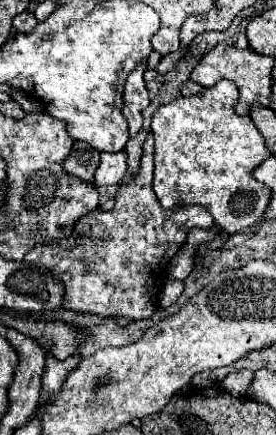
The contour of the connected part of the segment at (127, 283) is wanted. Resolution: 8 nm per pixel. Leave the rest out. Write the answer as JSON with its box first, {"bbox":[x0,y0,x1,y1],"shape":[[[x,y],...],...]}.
{"bbox":[24,134,214,320],"shape":[[[148,134],[148,136],[146,136],[146,142],[144,142],[144,156],[142,156],[142,162],[140,162],[140,172],[132,178],[130,184],[118,186],[116,206],[114,206],[112,210],[108,210],[108,212],[104,212],[104,210],[94,210],[94,212],[92,212],[92,218],[82,216],[82,218],[74,224],[70,236],[66,236],[64,240],[58,240],[58,242],[42,242],[42,244],[36,244],[36,246],[24,256],[24,260],[34,262],[34,264],[42,264],[42,266],[46,266],[54,276],[60,276],[60,278],[62,278],[62,284],[64,284],[64,290],[66,290],[66,294],[64,294],[64,308],[70,308],[70,310],[76,310],[76,312],[98,314],[98,316],[102,316],[102,318],[132,318],[132,320],[150,318],[150,316],[156,312],[156,308],[158,308],[158,294],[160,294],[160,288],[162,288],[164,282],[166,282],[166,268],[168,268],[170,260],[176,256],[176,252],[186,244],[188,232],[190,232],[192,228],[210,228],[210,226],[212,226],[214,218],[212,218],[210,214],[202,214],[202,212],[204,212],[202,208],[200,208],[200,214],[190,214],[190,208],[186,208],[186,206],[176,206],[176,208],[172,208],[172,210],[164,210],[164,208],[160,206],[160,202],[156,200],[156,194],[154,194],[154,190],[152,190],[152,170],[154,170],[152,154],[154,154],[154,136]]]}

